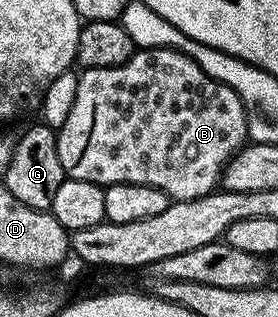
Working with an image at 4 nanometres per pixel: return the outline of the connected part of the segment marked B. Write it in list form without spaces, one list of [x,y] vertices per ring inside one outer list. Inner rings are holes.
[[[138,49],[128,59],[128,63],[120,63],[120,67],[100,67],[99,69],[82,69],[78,73],[76,99],[72,102],[72,111],[68,111],[68,119],[57,129],[56,155],[60,157],[60,167],[64,167],[67,177],[84,179],[88,183],[96,183],[103,187],[111,185],[147,185],[159,189],[171,201],[187,201],[200,199],[204,195],[215,192],[219,188],[222,171],[226,168],[234,154],[247,144],[246,108],[240,103],[240,95],[232,91],[224,83],[212,79],[187,53],[178,49]]]

